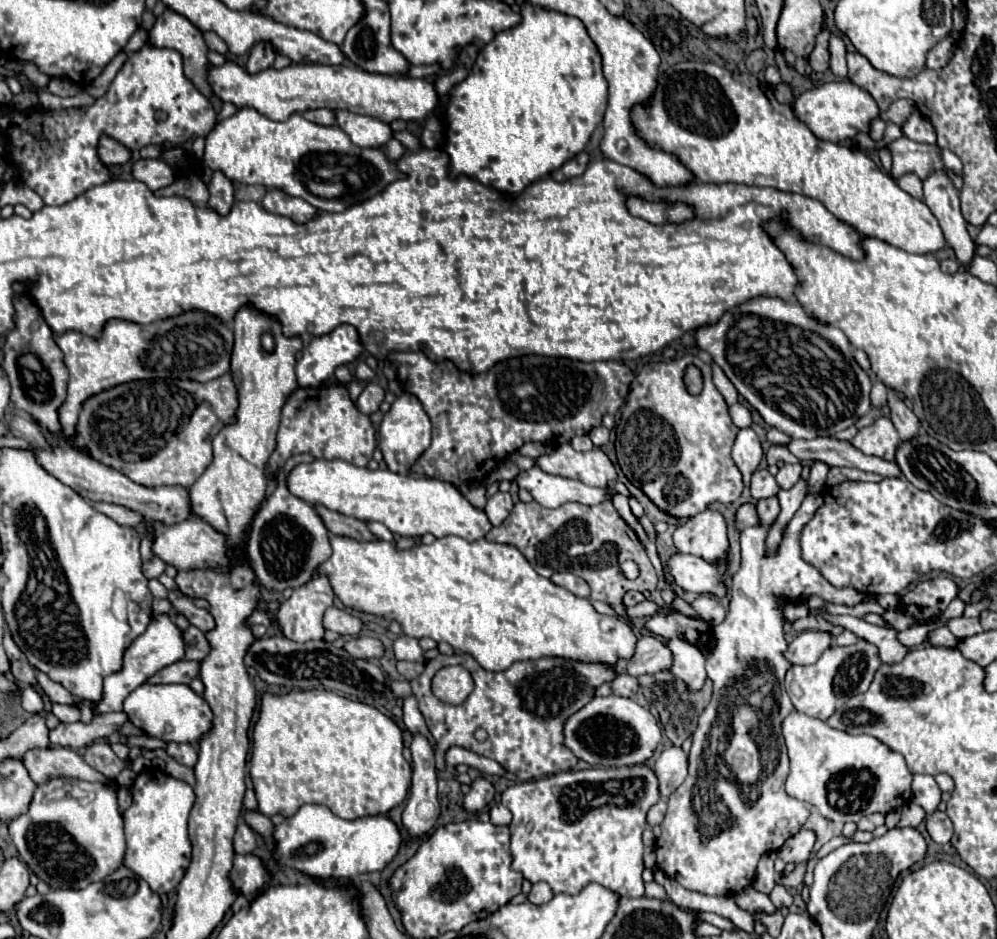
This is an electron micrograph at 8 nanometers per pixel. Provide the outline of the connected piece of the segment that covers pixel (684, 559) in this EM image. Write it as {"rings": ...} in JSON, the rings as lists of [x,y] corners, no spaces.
{"rings":[[[682,552],[672,554],[668,558],[668,572],[674,578],[674,584],[686,592],[714,594],[718,598],[726,594],[718,568],[698,556]]]}

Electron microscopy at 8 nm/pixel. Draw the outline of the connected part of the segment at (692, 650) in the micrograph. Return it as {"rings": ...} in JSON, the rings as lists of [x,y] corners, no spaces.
{"rings":[[[680,638],[668,640],[666,646],[670,646],[672,652],[672,666],[668,672],[686,682],[688,690],[700,690],[708,678],[704,668],[704,654],[694,644]]]}

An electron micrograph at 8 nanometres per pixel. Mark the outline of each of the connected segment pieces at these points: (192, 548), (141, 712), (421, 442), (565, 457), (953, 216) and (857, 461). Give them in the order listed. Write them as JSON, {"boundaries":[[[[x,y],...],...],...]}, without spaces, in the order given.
{"boundaries":[[[[188,518],[184,522],[160,530],[152,540],[152,550],[160,560],[174,566],[176,570],[194,570],[194,568],[226,570],[230,566],[230,560],[226,556],[226,538],[198,518]]],[[[142,684],[126,700],[124,708],[128,720],[138,726],[148,736],[160,738],[164,742],[190,742],[202,738],[212,726],[212,710],[202,696],[198,696],[186,684]]],[[[402,394],[396,398],[396,402],[390,406],[390,410],[386,412],[382,424],[380,424],[380,450],[384,454],[384,462],[388,464],[390,472],[396,474],[408,474],[412,464],[422,456],[422,452],[430,446],[430,418],[424,412],[422,404],[418,402],[418,398],[414,398],[414,394]]],[[[570,444],[558,446],[550,456],[536,458],[536,466],[548,474],[580,480],[588,486],[608,486],[616,480],[616,470],[608,456],[594,448],[590,452],[576,452]]],[[[934,172],[924,182],[924,204],[938,218],[946,244],[954,250],[960,264],[968,266],[974,258],[976,244],[968,234],[966,220],[960,214],[960,192],[944,172]]],[[[814,438],[814,440],[790,440],[788,450],[798,460],[820,460],[828,466],[846,466],[858,468],[866,472],[876,472],[884,478],[902,476],[896,462],[888,462],[882,458],[866,456],[860,450],[852,448],[850,442],[842,442],[836,438]]]]}

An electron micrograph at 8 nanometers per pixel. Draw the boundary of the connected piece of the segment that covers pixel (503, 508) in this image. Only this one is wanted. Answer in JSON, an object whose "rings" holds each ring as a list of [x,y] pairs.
{"rings":[[[496,492],[492,498],[488,498],[484,512],[486,512],[492,526],[500,526],[508,518],[512,508],[514,508],[514,504],[510,500],[510,494],[508,492]]]}

